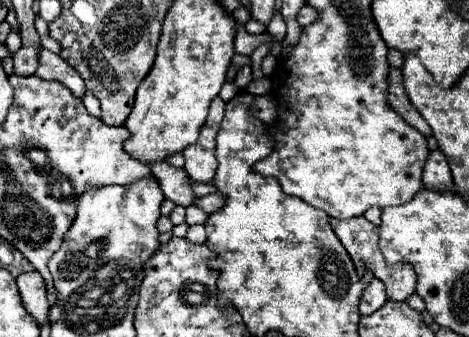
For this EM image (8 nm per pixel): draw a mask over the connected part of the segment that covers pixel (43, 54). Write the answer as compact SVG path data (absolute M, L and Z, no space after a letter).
M38 46L36 76L44 78L44 80L60 80L78 98L82 98L82 94L86 92L86 86L84 86L84 80L80 78L80 74L68 62L64 62L60 54L54 54L54 52L46 50L44 46Z

